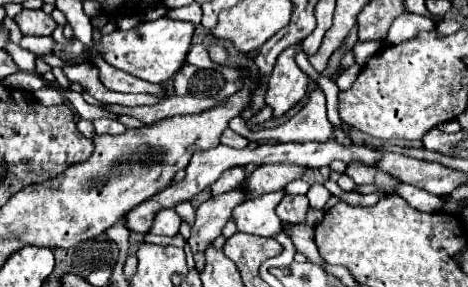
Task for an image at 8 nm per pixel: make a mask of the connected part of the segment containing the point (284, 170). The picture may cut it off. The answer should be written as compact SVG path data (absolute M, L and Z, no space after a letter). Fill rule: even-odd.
M263 164L259 166L249 178L251 178L251 198L257 198L259 194L283 190L289 182L299 180L307 168L299 164Z

